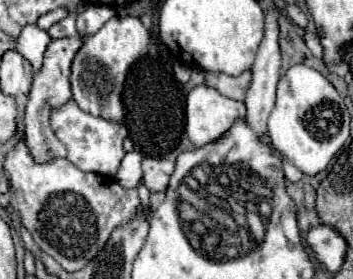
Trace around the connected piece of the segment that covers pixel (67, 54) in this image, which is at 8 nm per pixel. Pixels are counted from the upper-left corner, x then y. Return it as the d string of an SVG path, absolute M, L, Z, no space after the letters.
M75 33L71 37L63 37L63 39L53 39L51 45L45 51L45 61L43 61L43 69L35 75L33 79L33 87L29 93L29 103L27 103L27 113L25 113L25 141L29 143L29 151L31 155L43 163L45 159L53 159L53 157L67 157L67 149L65 145L55 137L55 133L49 127L49 109L55 105L63 105L65 101L71 99L71 63L77 55L77 51L83 47L83 35Z

